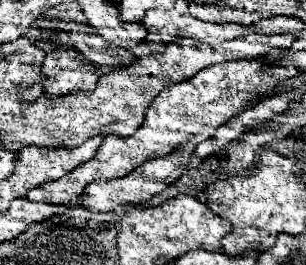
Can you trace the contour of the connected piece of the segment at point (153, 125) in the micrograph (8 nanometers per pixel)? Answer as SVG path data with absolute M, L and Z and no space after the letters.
M284 49L272 51L266 59L260 59L260 61L218 63L194 75L192 81L184 81L170 89L164 89L152 101L150 109L146 111L144 123L136 129L132 137L126 137L124 141L118 141L118 137L106 137L90 161L78 165L76 169L72 169L70 173L66 173L66 177L58 181L50 181L46 185L40 185L38 189L30 189L26 193L26 199L40 201L40 203L52 203L52 205L72 205L76 197L84 193L82 187L86 187L92 181L124 177L130 171L134 171L138 165L142 165L146 159L166 157L168 153L176 151L178 147L190 141L194 145L206 141L208 137L212 137L212 133L220 125L228 123L228 119L236 117L240 111L254 105L252 101L256 97L262 97L262 93L270 93L284 81L290 69L286 69L282 61L266 65L266 61L274 61L278 53L286 53L286 51Z

